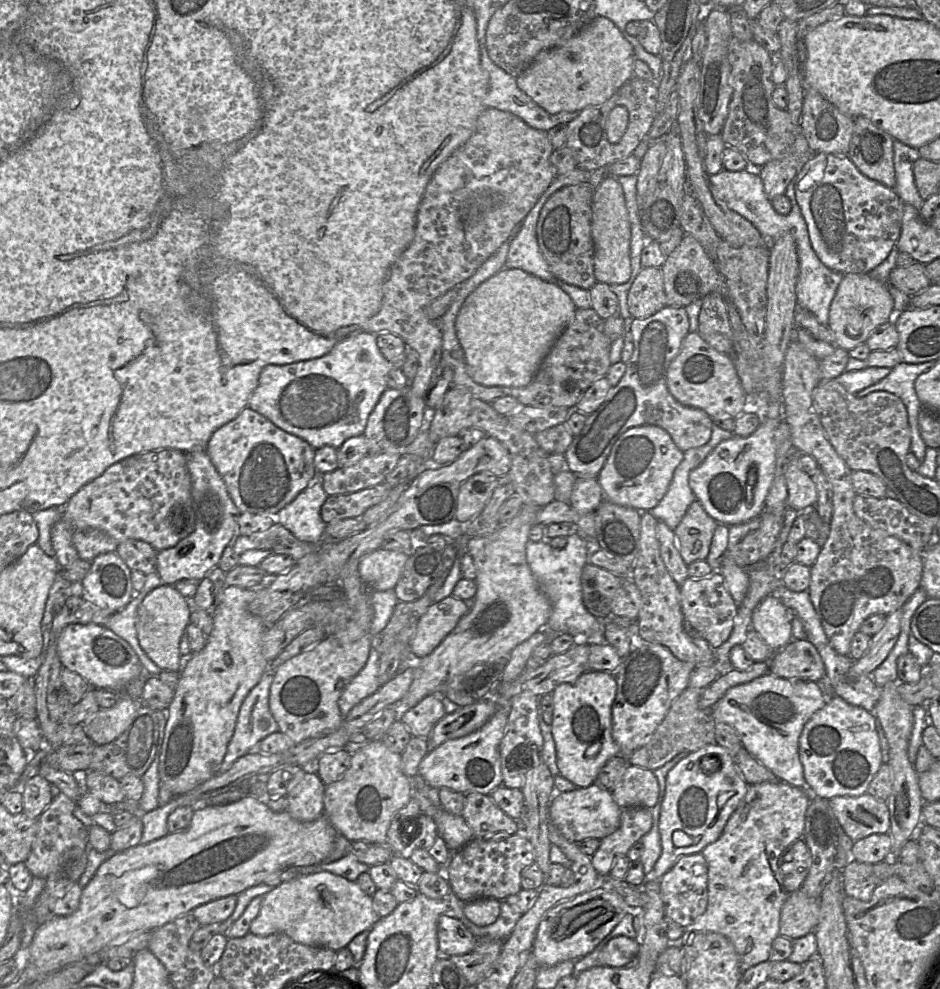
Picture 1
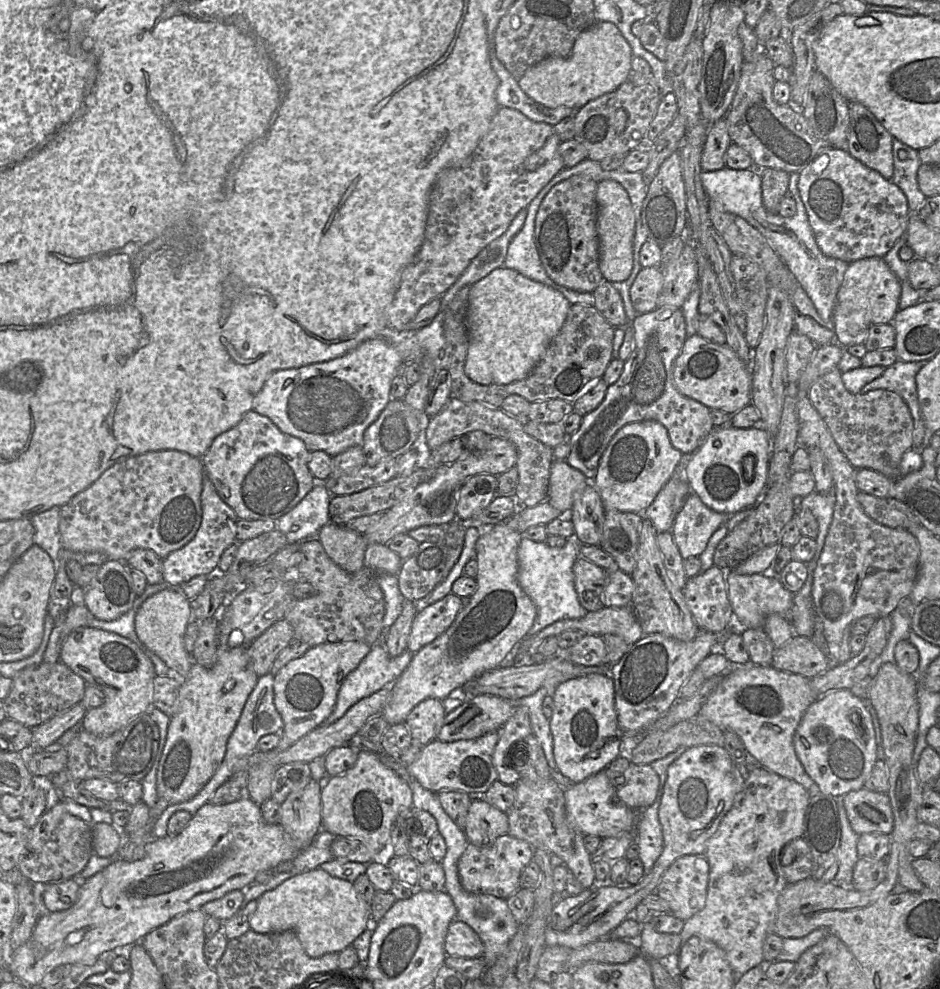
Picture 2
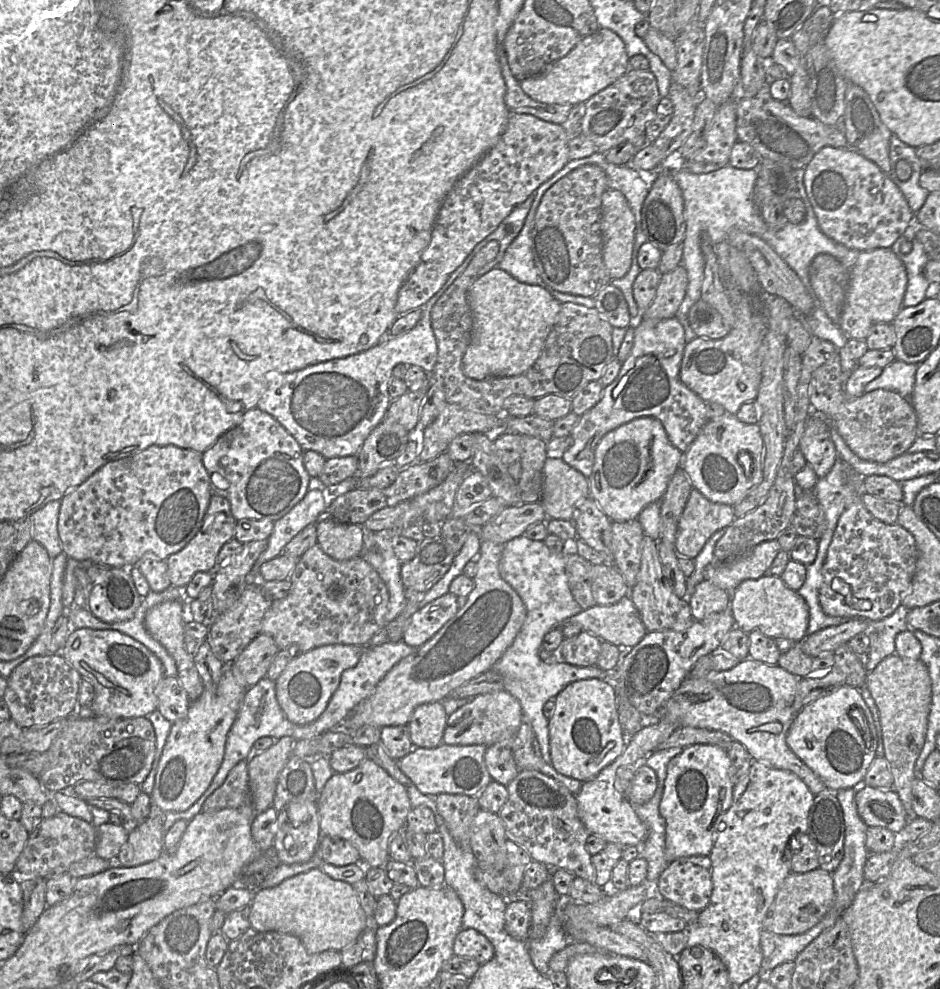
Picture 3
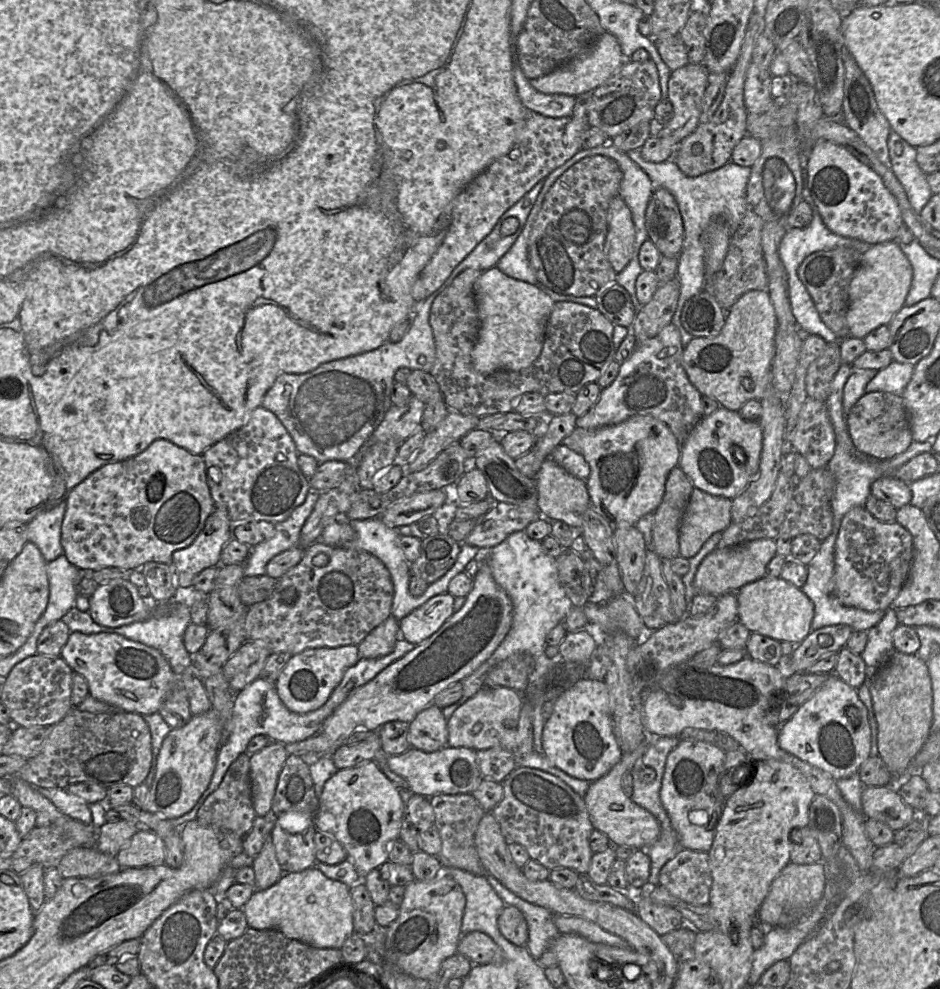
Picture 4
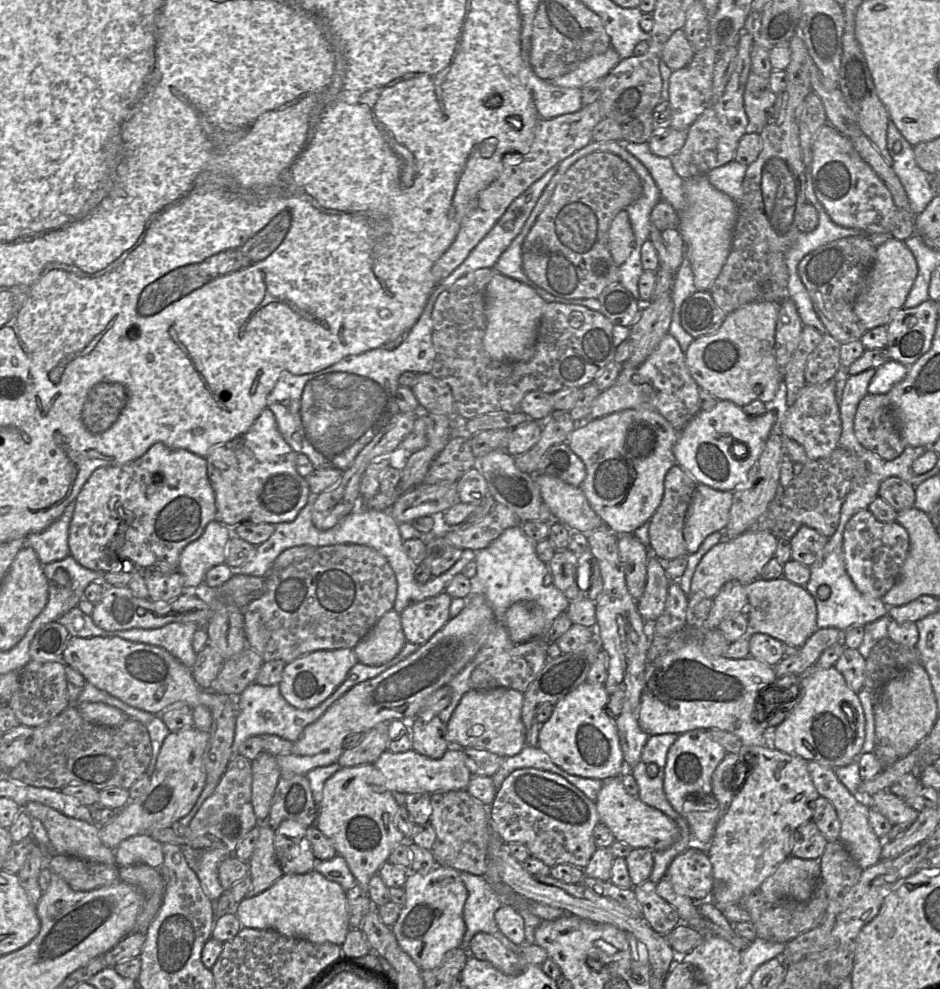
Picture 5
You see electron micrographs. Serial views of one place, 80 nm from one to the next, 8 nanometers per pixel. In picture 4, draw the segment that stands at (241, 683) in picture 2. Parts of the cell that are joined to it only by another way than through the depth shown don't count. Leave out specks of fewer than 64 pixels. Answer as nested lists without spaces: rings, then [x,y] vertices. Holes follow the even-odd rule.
[[[213,709],[192,715],[186,725],[171,729],[163,740],[157,757],[156,773],[141,809],[166,819],[188,813],[208,788],[216,767],[221,736],[221,723]]]

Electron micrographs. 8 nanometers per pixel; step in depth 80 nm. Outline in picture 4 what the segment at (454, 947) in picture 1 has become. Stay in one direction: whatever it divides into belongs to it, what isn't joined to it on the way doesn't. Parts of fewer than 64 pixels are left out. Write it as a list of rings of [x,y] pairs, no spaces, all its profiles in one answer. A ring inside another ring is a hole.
[[[480,931],[461,936],[457,952],[467,957],[473,965],[500,965],[504,961],[502,949],[490,936]]]

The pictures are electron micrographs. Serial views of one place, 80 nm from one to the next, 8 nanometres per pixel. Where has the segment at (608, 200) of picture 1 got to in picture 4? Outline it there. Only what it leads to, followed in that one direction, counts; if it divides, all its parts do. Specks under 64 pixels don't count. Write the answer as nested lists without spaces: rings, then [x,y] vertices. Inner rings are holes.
[[[620,196],[614,197],[607,212],[605,253],[616,273],[620,273],[630,262],[634,243],[635,225],[632,213]]]

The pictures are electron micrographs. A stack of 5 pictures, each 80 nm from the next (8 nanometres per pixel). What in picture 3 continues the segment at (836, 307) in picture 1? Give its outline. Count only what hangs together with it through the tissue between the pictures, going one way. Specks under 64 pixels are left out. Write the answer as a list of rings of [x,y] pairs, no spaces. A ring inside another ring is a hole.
[[[877,248],[861,252],[855,265],[849,271],[845,304],[838,325],[846,338],[865,341],[873,325],[892,324],[903,308],[907,283],[905,265],[891,248]]]

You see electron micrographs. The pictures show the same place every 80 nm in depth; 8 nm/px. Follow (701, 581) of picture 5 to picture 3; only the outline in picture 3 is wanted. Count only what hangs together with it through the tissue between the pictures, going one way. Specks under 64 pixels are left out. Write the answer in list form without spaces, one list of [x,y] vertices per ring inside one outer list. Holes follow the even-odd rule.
[[[777,540],[764,541],[739,558],[709,564],[704,570],[704,579],[731,595],[744,580],[755,580],[766,575],[780,551]]]

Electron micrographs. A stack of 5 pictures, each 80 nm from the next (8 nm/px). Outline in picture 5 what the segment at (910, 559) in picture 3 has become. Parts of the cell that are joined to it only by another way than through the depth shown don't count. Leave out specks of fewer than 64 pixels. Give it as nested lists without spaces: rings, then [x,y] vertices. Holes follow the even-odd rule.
[[[868,510],[855,514],[845,526],[845,568],[856,588],[865,595],[881,599],[895,585],[909,548],[910,540],[905,528],[897,522],[880,522]]]

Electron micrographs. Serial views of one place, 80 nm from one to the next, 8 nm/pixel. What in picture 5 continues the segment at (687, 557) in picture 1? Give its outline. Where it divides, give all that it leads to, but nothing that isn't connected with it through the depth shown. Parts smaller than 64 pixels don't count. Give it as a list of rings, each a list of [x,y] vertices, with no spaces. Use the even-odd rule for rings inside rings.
[[[698,484],[689,504],[683,537],[688,554],[695,553],[703,541],[715,532],[723,532],[729,521],[729,512],[732,506],[733,492],[714,490],[704,484]]]

